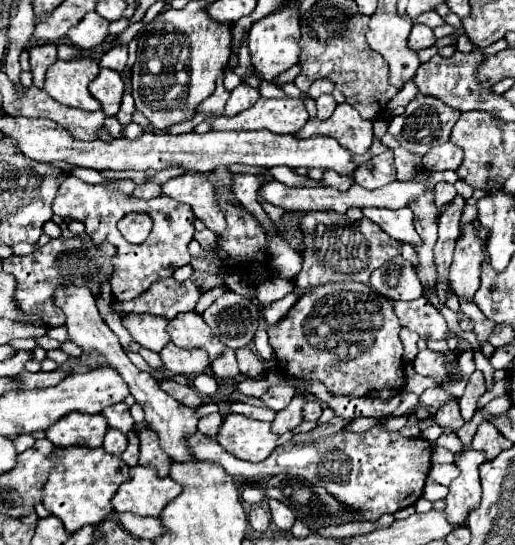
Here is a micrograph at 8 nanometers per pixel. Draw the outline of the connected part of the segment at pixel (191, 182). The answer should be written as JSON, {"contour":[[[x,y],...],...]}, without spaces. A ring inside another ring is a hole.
{"contour":[[[183,172],[177,178],[171,178],[161,186],[161,192],[177,202],[189,204],[193,214],[205,222],[205,226],[213,232],[221,232],[225,228],[223,214],[219,214],[219,206],[215,206],[213,186],[199,172]]]}

